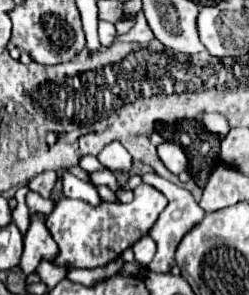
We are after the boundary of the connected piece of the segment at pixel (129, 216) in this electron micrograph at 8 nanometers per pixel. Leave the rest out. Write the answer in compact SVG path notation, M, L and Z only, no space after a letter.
M149 184L135 188L135 200L131 204L101 202L101 206L93 208L83 200L61 198L53 212L47 216L47 228L59 246L55 264L71 264L73 268L97 268L119 258L123 250L133 246L151 230L165 206L167 198Z

